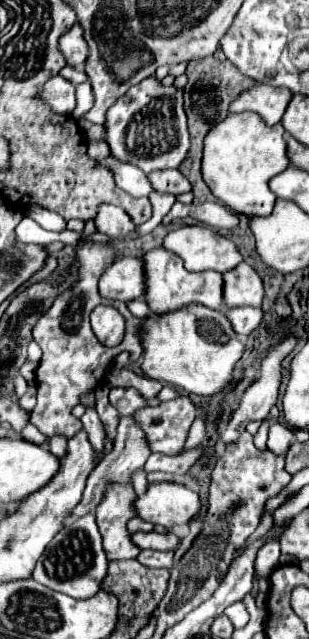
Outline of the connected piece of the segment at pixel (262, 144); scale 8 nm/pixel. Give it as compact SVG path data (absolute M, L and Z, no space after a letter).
M252 111L228 113L226 119L218 121L210 133L206 133L202 151L202 177L226 207L234 213L244 215L268 215L274 207L276 195L268 189L268 181L286 169L286 141L284 127L266 125Z

